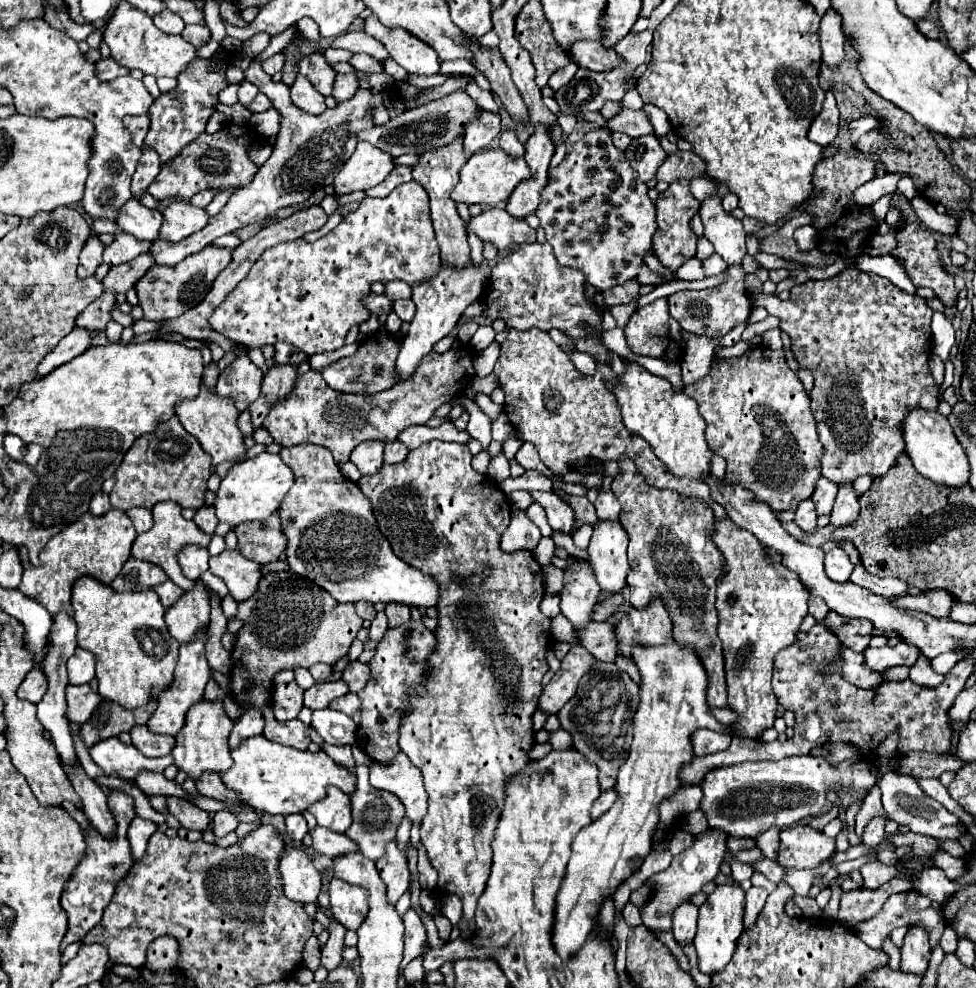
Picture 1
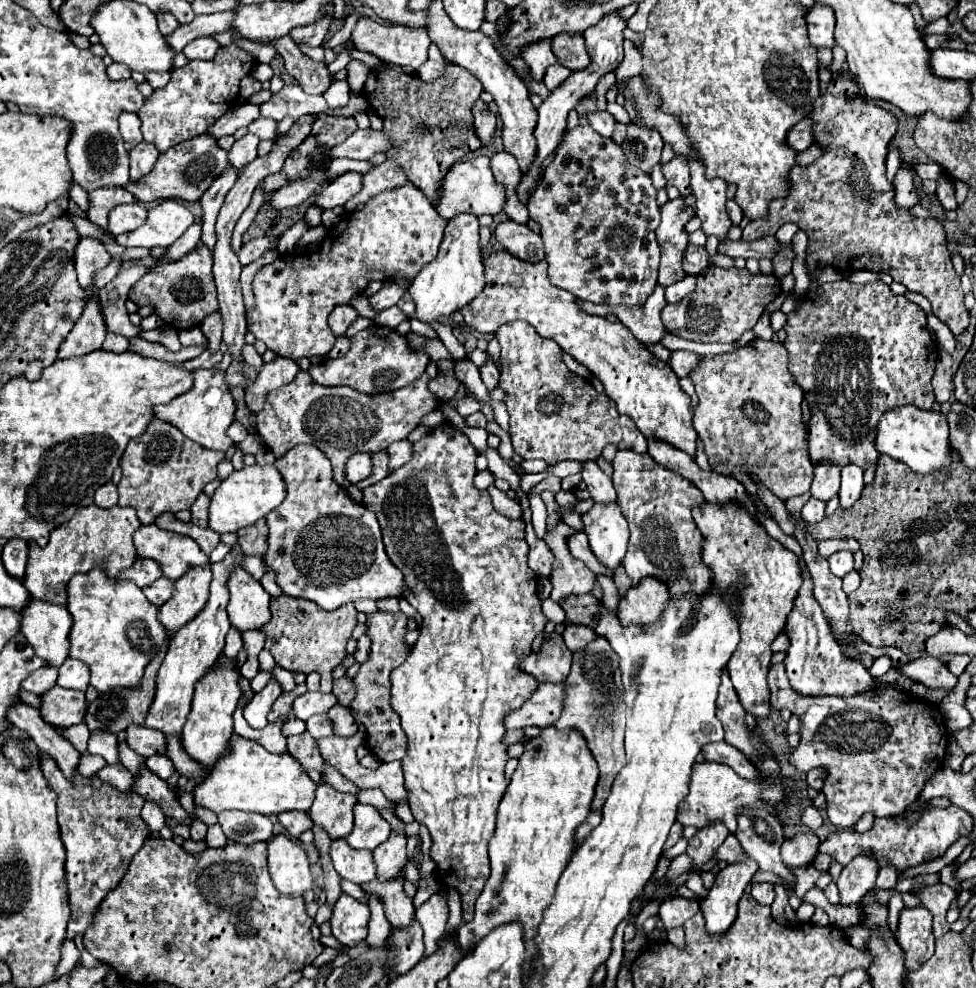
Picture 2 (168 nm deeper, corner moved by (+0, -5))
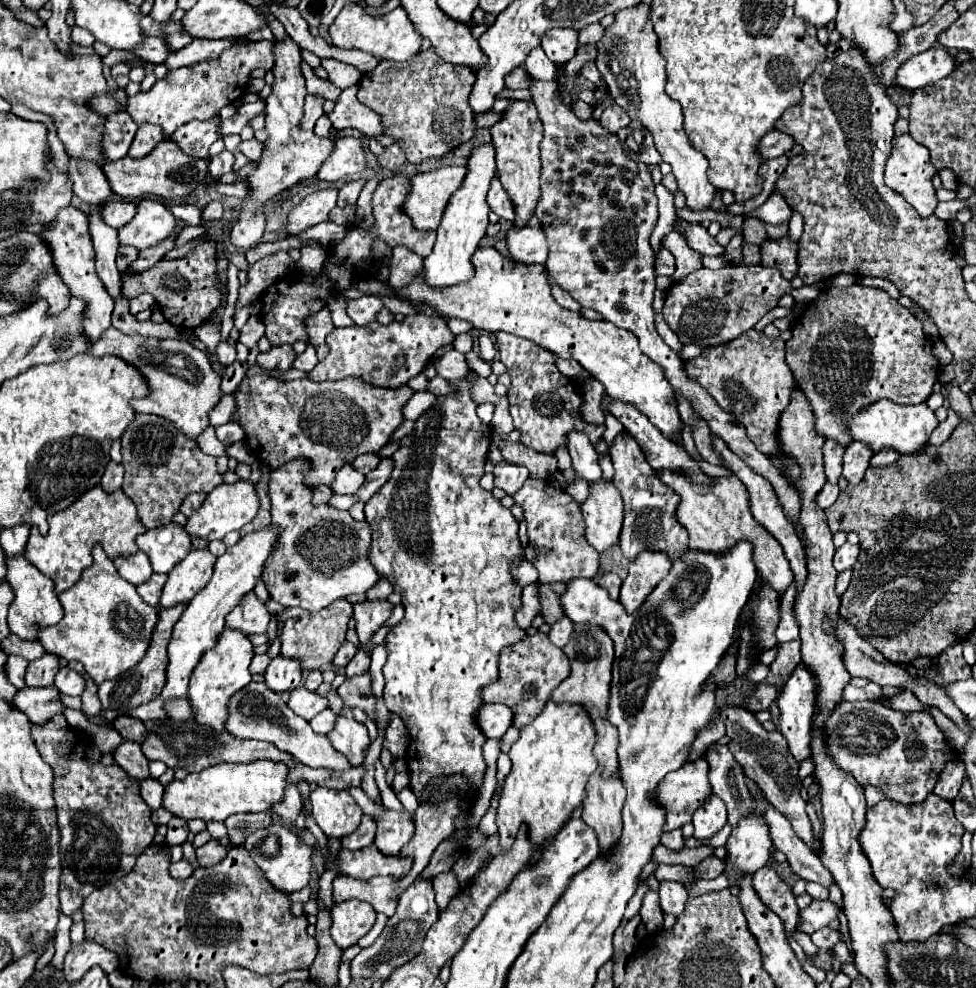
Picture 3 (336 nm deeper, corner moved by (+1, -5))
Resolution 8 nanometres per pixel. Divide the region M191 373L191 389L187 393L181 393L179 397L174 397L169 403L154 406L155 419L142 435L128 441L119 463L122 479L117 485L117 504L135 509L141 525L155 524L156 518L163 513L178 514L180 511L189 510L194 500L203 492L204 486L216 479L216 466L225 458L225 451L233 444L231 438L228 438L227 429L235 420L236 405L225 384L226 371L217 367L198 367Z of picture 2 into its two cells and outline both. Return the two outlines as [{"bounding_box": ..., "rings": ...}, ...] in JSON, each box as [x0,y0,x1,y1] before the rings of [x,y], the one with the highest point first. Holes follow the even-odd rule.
[{"bounding_box":[153,367,235,452],"rings":[[[217,367],[194,368],[192,371],[193,384],[187,393],[181,393],[179,397],[174,397],[172,401],[165,404],[157,404],[153,408],[155,418],[166,421],[174,425],[188,440],[205,449],[215,452],[225,452],[233,444],[231,438],[228,438],[227,429],[235,420],[235,399],[229,393],[227,384],[225,384],[224,369]]]},{"bounding_box":[117,418,225,525],"rings":[[[155,418],[139,437],[128,441],[119,465],[122,479],[117,485],[118,505],[136,510],[141,525],[155,524],[163,513],[189,510],[207,483],[216,479],[217,465],[225,452],[205,449],[188,440],[174,425]]]}]

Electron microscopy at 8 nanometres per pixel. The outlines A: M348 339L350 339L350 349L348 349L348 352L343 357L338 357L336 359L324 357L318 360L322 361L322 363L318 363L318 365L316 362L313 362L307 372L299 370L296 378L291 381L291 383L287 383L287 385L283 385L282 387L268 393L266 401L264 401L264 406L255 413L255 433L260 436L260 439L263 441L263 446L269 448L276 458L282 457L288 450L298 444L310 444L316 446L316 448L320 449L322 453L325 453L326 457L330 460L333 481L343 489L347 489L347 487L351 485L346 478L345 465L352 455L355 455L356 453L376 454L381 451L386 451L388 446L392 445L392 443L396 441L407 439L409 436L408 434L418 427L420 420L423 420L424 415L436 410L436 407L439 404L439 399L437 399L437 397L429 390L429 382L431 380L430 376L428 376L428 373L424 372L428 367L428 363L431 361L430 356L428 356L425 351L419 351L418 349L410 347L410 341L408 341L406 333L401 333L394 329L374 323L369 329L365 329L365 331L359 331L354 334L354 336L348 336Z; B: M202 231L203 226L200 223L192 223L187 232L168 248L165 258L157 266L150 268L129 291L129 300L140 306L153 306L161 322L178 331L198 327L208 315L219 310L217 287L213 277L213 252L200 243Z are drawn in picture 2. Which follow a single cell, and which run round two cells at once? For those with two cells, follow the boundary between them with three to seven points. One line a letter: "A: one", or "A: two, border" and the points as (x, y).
A: two, border (307, 371), (317, 384), (347, 385), (365, 393), (400, 388), (424, 373)
B: two, border (200, 243), (178, 260), (160, 263)

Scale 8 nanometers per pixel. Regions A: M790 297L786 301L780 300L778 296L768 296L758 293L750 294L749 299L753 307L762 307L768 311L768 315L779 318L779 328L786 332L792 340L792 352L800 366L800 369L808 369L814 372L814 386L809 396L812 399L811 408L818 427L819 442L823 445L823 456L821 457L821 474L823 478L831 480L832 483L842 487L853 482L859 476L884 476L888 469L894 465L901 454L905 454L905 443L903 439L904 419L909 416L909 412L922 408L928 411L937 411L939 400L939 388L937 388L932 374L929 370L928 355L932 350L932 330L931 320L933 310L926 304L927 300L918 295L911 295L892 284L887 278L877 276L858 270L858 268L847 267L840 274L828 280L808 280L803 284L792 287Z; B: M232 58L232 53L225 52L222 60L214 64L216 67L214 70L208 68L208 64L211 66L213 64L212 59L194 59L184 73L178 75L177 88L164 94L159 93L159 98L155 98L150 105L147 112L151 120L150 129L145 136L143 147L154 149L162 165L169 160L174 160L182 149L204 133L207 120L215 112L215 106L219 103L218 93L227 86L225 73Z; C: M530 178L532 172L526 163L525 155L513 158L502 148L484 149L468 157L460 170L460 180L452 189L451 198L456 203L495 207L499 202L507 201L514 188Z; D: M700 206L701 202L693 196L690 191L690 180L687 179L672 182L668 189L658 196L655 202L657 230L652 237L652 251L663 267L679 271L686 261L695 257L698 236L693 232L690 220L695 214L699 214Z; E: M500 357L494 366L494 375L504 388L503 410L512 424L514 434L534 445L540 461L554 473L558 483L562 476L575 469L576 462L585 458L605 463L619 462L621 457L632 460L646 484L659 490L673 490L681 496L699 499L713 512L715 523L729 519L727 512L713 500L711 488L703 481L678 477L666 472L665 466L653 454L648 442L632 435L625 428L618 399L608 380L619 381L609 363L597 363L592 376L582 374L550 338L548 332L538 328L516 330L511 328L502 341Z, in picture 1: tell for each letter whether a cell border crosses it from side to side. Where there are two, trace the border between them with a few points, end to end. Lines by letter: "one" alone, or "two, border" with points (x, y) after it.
A: one
B: one
C: one
D: one
E: one

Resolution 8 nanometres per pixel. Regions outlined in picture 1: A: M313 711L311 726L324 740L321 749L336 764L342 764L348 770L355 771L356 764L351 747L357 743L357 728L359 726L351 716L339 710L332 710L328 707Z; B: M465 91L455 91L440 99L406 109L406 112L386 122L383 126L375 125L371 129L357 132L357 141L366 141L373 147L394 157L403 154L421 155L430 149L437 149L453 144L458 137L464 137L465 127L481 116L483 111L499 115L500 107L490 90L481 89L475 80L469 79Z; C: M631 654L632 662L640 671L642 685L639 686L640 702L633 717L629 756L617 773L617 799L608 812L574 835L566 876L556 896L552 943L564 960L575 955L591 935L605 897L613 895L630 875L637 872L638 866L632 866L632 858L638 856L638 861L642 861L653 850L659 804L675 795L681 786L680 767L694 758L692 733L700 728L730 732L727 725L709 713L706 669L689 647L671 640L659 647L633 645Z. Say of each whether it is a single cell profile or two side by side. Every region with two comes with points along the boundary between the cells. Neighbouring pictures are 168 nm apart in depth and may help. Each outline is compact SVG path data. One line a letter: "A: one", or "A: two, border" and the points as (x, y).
A: two, border (324, 743), (338, 745), (351, 746)
B: two, border (466, 91), (474, 101), (483, 110)
C: one

